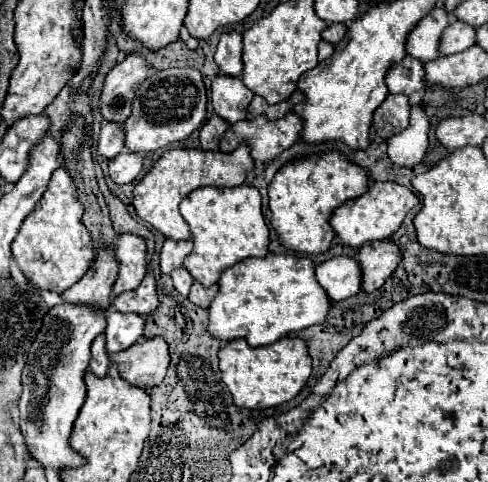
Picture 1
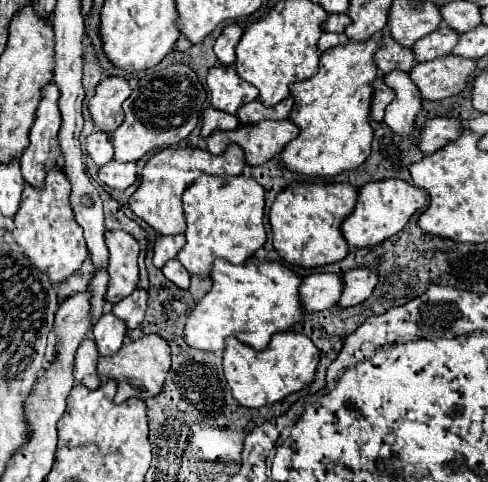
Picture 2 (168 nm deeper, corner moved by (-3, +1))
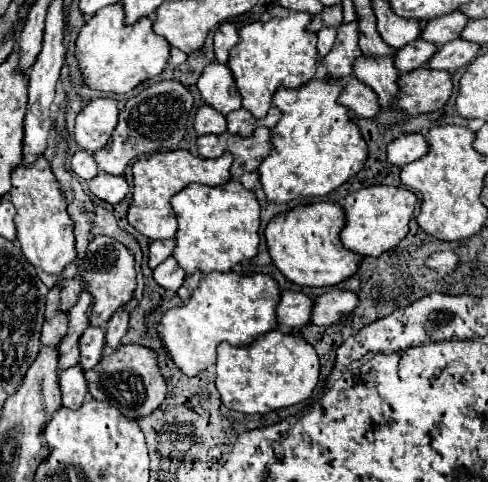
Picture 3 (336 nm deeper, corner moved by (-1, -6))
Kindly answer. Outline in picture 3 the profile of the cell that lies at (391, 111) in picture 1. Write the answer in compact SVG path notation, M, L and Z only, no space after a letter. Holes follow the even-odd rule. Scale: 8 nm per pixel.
M352 78L346 84L346 88L344 88L344 92L340 94L338 100L358 118L372 118L380 110L378 102L376 102L378 100L376 92L356 78Z

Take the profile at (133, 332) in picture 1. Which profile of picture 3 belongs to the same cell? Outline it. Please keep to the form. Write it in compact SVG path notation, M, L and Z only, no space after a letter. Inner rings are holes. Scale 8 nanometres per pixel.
M88 326L80 338L80 364L84 370L90 370L102 360L102 350L106 344L106 330Z

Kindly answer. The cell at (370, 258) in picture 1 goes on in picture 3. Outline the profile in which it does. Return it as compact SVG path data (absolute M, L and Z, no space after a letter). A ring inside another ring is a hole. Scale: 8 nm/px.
M330 290L316 298L314 314L312 314L310 322L318 324L318 326L330 326L330 324L338 322L342 316L350 314L358 304L360 304L360 300L358 300L358 296L354 296L354 292Z

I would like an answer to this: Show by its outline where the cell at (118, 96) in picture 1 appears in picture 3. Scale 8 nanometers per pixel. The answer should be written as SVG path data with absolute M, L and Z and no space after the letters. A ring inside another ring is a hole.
M96 98L78 114L74 140L82 146L82 150L96 152L110 140L116 126L118 126L116 100Z

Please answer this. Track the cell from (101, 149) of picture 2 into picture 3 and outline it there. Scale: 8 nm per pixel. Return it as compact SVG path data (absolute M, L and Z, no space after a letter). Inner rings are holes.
M78 150L74 156L72 156L72 162L70 162L70 168L76 176L80 176L82 180L92 180L96 174L98 174L98 164L94 164L94 156L86 150Z

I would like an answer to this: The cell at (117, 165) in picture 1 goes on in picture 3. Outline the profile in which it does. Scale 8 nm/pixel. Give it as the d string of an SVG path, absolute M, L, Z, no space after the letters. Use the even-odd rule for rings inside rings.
M98 172L98 176L92 178L88 184L92 194L110 204L120 202L128 194L128 182L124 176L110 176L106 172Z

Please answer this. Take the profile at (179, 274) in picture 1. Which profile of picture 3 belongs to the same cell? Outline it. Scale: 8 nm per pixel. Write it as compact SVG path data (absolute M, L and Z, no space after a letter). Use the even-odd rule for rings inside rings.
M172 256L154 270L154 280L156 280L162 288L172 290L172 292L176 292L176 290L182 286L184 276L186 276L184 270L176 264L176 260L174 260Z

